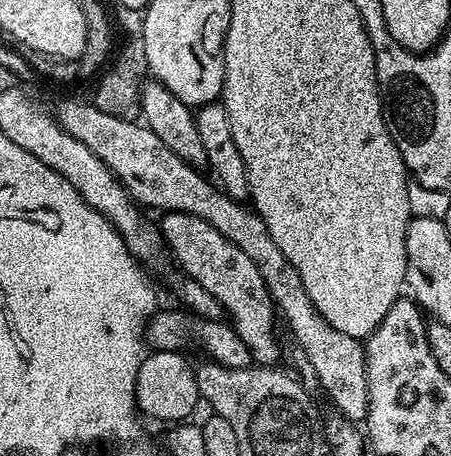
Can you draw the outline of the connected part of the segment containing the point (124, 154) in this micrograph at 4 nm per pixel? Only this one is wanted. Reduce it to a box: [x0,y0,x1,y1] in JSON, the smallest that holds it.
[53,100,367,424]

